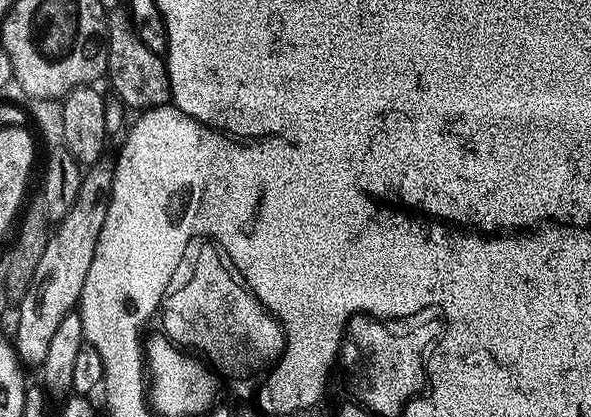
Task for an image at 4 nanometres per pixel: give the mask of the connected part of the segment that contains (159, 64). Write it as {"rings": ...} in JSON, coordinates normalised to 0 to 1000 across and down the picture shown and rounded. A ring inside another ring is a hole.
{"rings":[[[215,46],[188,50],[181,101],[184,110],[179,182],[181,189],[186,187],[191,228],[205,249],[222,266],[227,261],[227,269],[245,269],[289,247],[289,211],[279,141],[244,110]]]}

